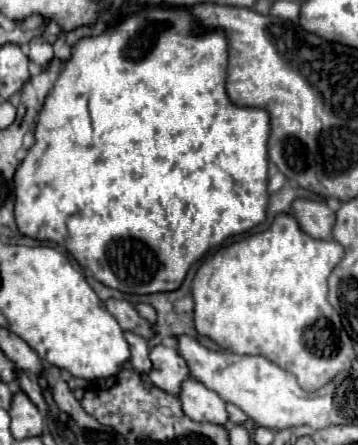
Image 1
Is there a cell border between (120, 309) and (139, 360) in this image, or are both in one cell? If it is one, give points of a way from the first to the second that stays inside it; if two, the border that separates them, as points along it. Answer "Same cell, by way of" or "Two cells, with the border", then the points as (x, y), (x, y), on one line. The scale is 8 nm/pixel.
Two cells, with the border (124, 331), (134, 332), (134, 334), (142, 336), (142, 338), (145, 338), (148, 341)

